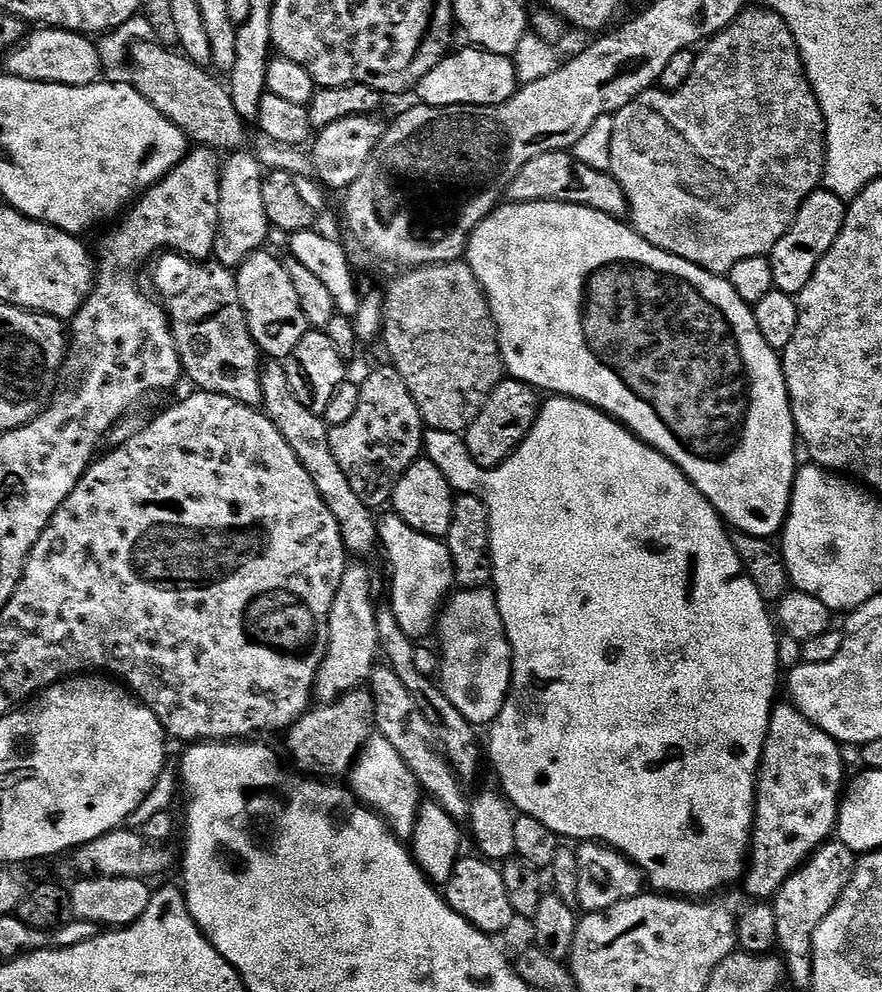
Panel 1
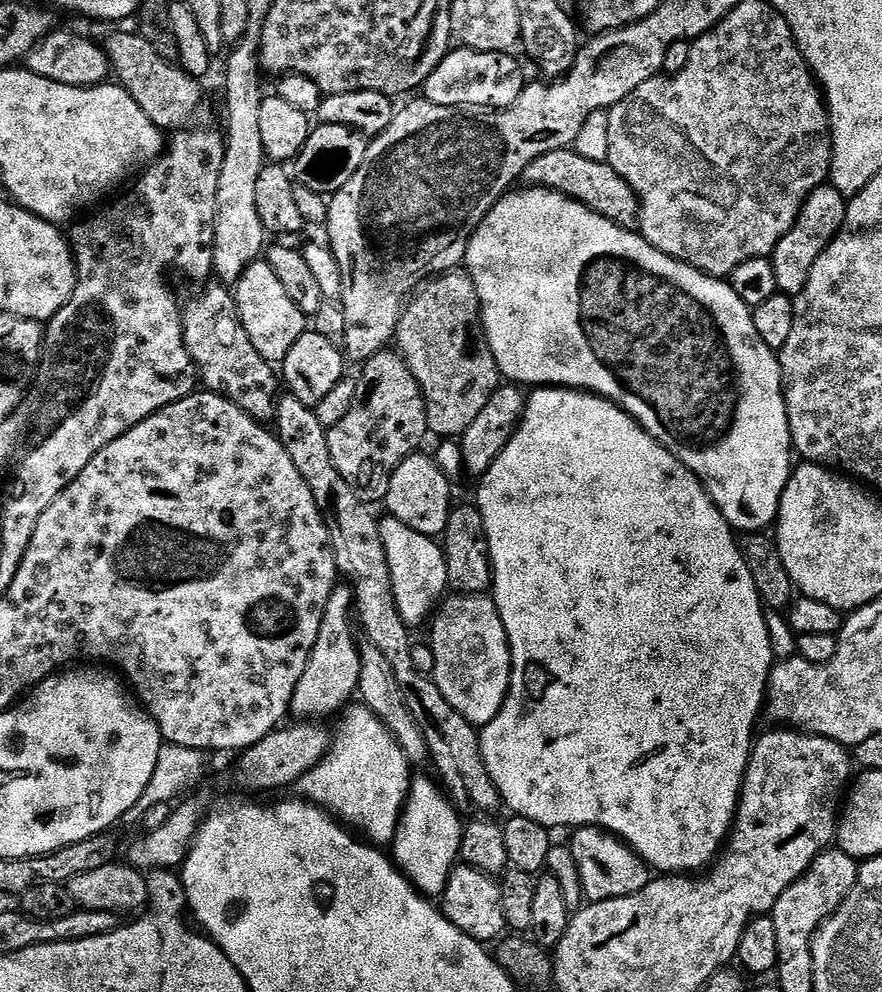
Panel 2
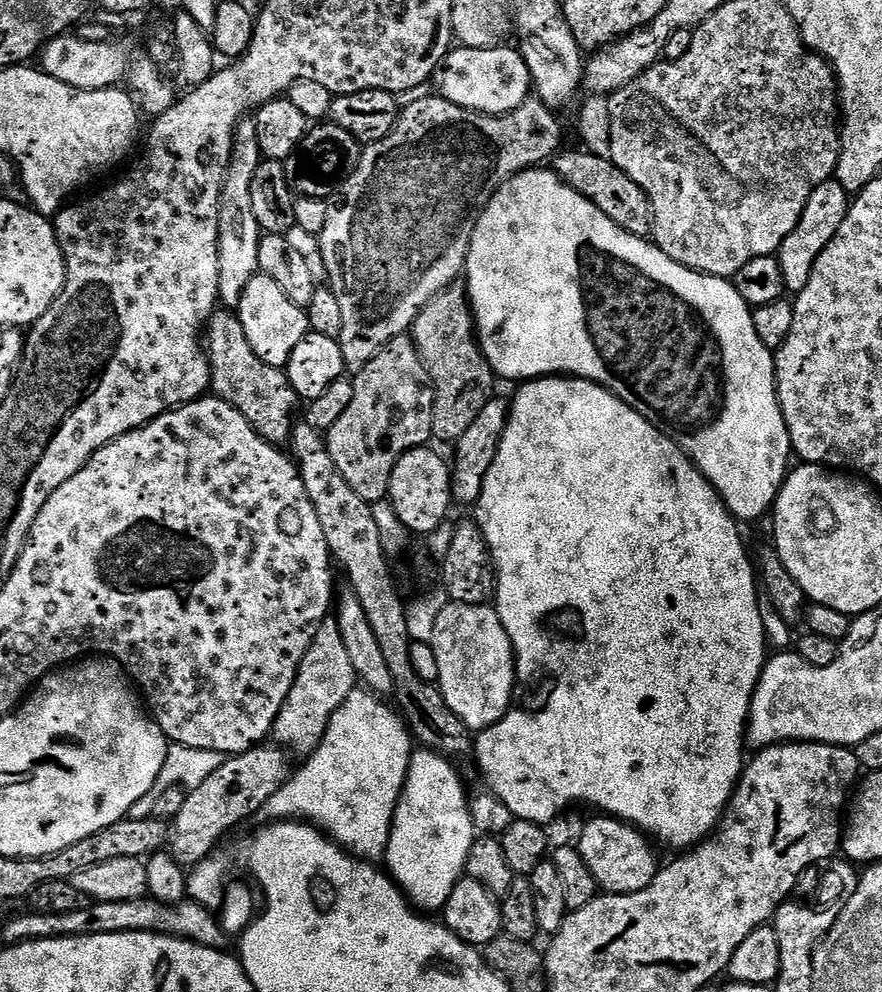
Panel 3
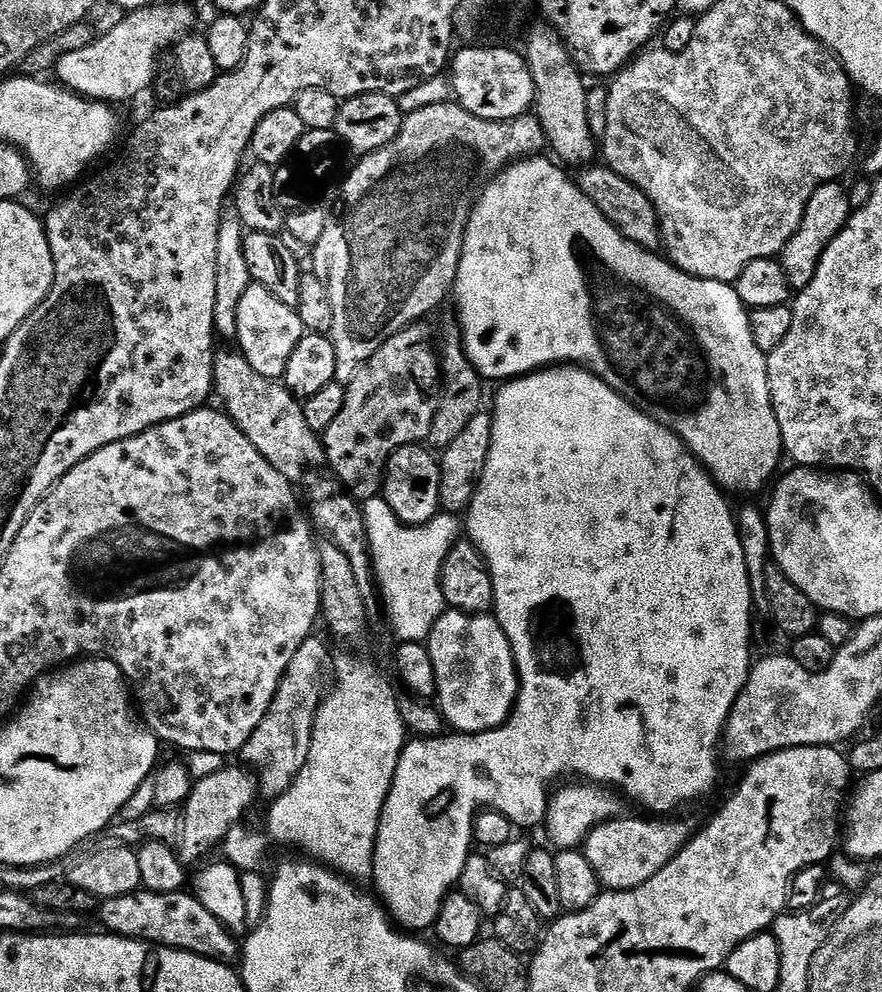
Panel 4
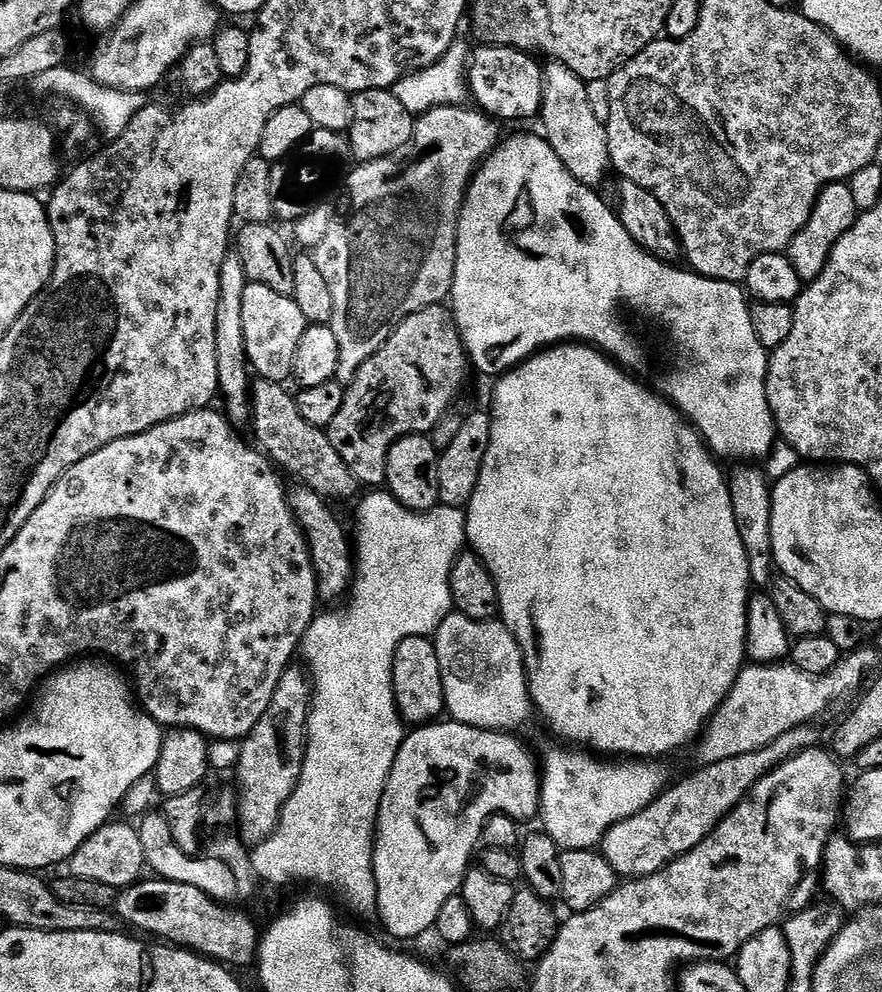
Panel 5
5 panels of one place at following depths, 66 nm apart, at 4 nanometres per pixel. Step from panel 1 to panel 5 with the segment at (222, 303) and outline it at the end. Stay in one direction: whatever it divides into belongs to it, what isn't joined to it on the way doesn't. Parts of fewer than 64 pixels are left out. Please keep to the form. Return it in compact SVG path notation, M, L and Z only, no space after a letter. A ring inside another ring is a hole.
M257 379L250 388L250 429L256 435L255 443L258 445L259 451L272 461L273 465L281 473L290 475L296 479L303 487L314 490L323 496L329 502L335 500L344 500L347 496L352 496L358 491L358 485L352 472L346 464L342 462L342 458L338 458L338 454L332 446L328 444L328 433L323 428L315 428L310 426L310 422L306 422L306 418L302 418L302 414L298 414L298 406L296 405L293 393L287 392L284 384L275 384L269 380Z

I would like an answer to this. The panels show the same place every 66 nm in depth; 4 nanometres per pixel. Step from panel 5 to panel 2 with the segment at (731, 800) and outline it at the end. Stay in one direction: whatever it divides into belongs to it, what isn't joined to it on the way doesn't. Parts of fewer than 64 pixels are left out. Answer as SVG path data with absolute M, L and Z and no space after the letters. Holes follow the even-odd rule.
M578 828L571 836L570 847L574 854L574 862L578 862L585 901L597 904L603 900L638 894L638 890L642 890L648 884L648 864L632 849L632 845L624 843L620 837L603 832L600 828Z

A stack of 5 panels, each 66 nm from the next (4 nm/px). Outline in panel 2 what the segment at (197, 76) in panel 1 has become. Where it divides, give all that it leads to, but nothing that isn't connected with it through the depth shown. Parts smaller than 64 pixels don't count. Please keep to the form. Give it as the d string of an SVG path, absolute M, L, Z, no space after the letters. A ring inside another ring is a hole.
M108 32L105 37L106 42L103 41L102 47L111 62L110 68L117 83L134 98L134 102L141 106L146 116L162 130L178 130L189 125L202 104L201 81L197 77L186 74L184 68L177 63L161 58L138 32L134 34Z

